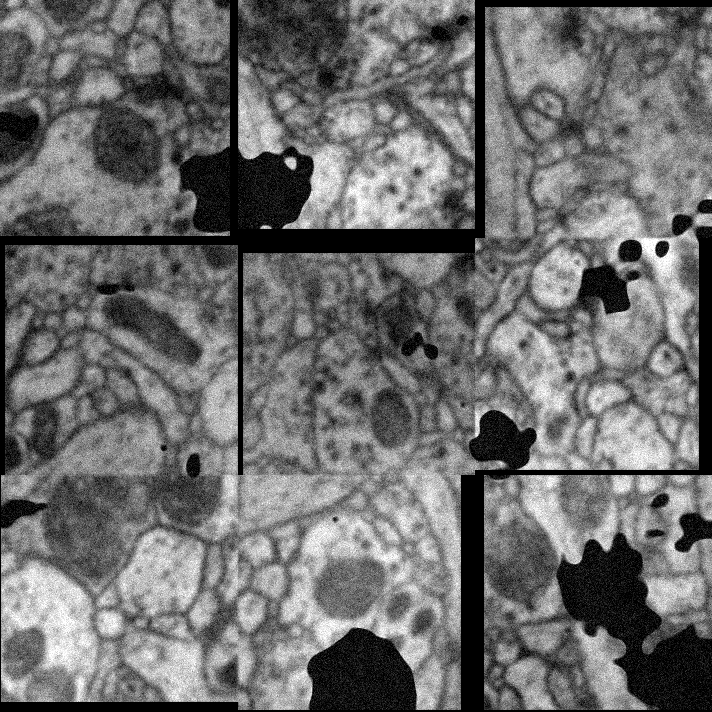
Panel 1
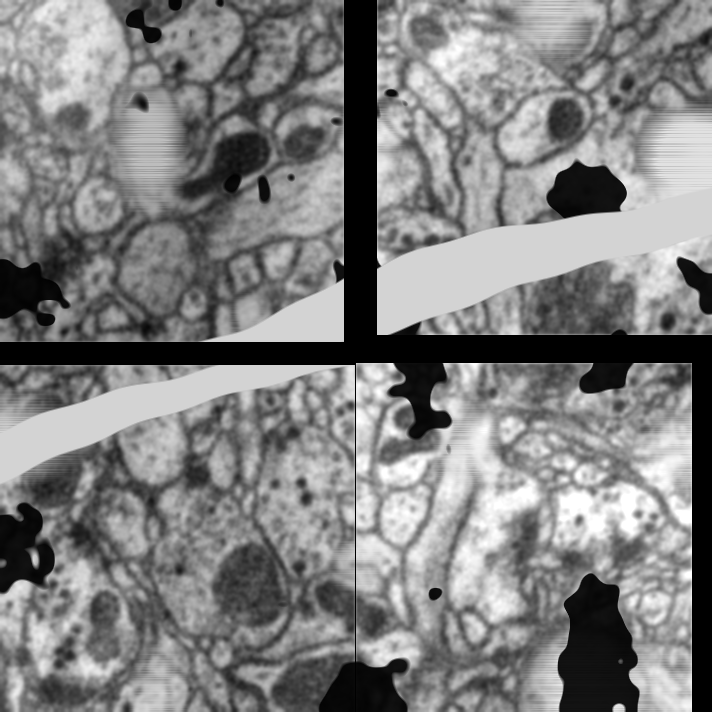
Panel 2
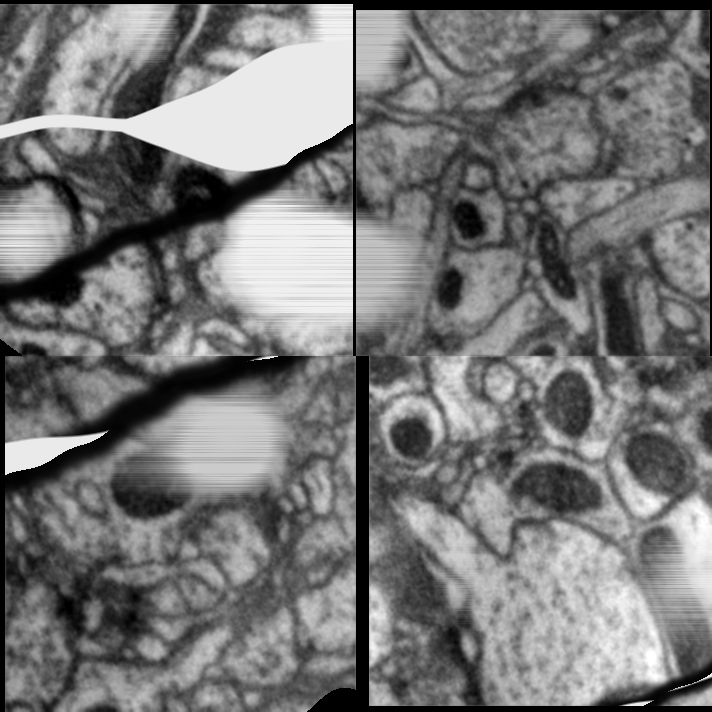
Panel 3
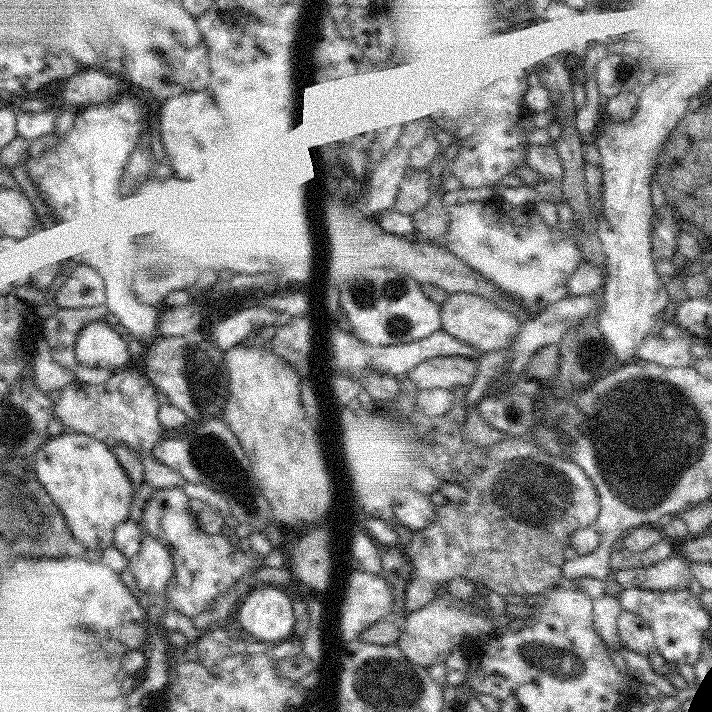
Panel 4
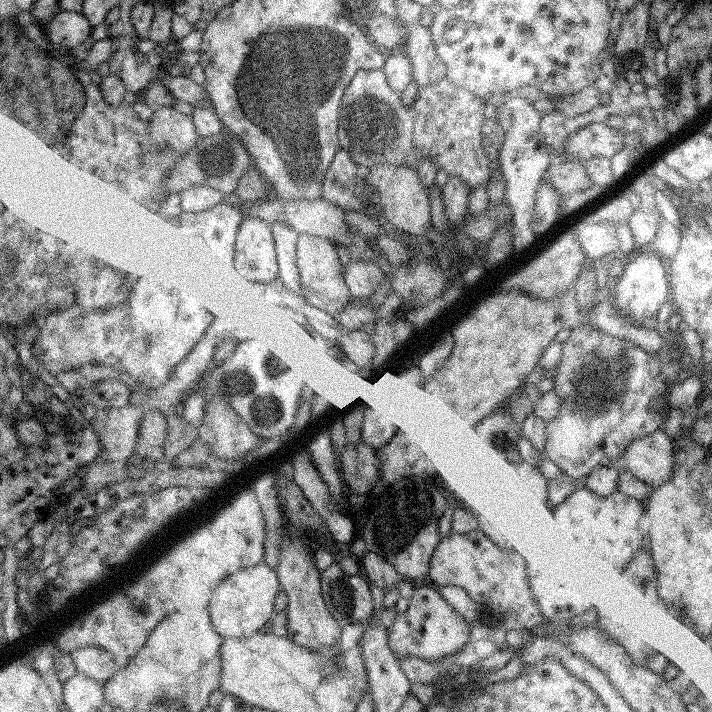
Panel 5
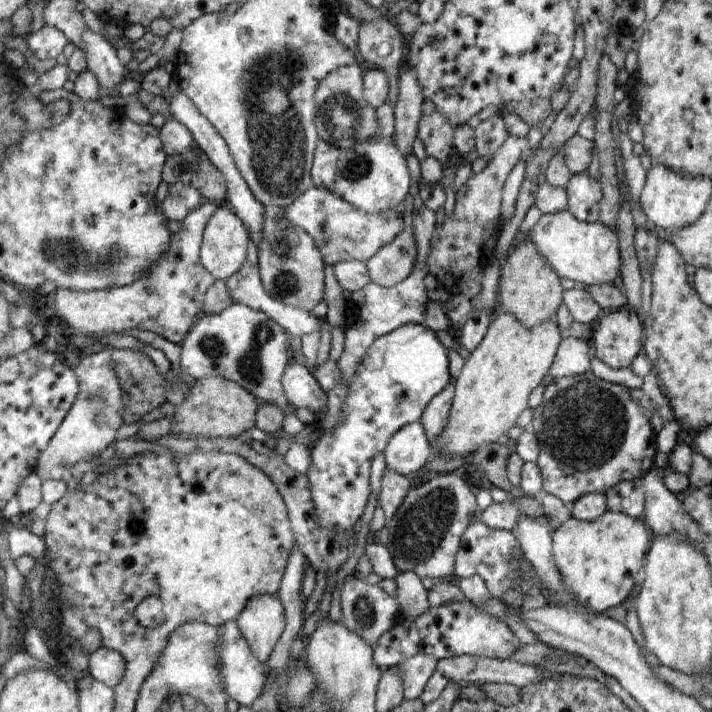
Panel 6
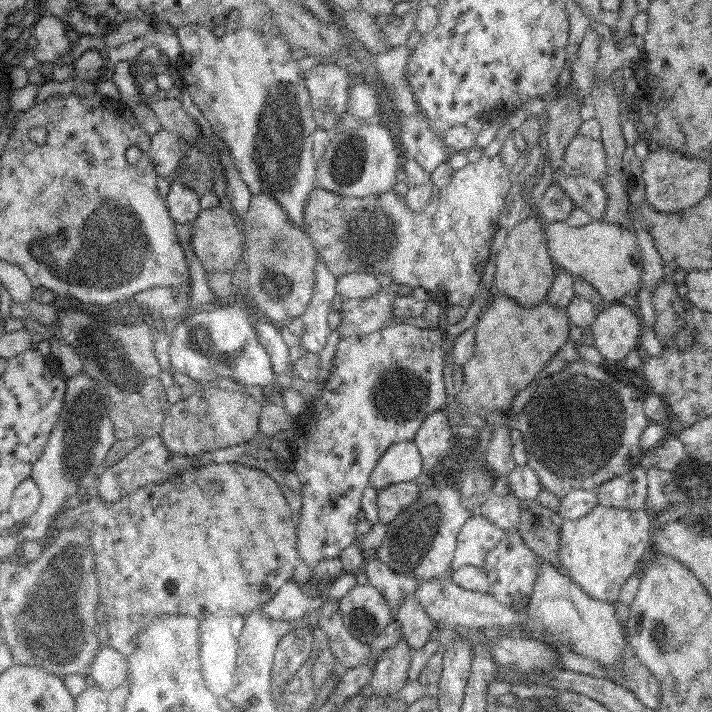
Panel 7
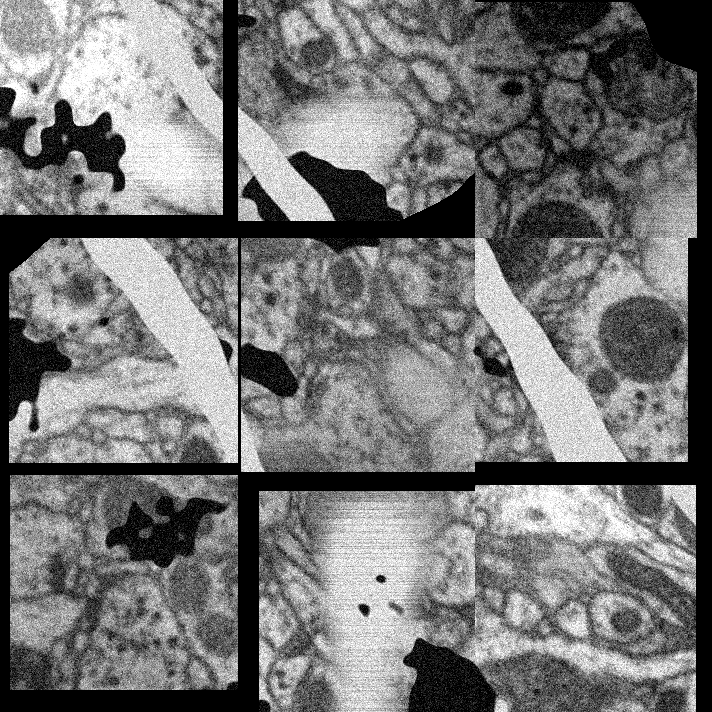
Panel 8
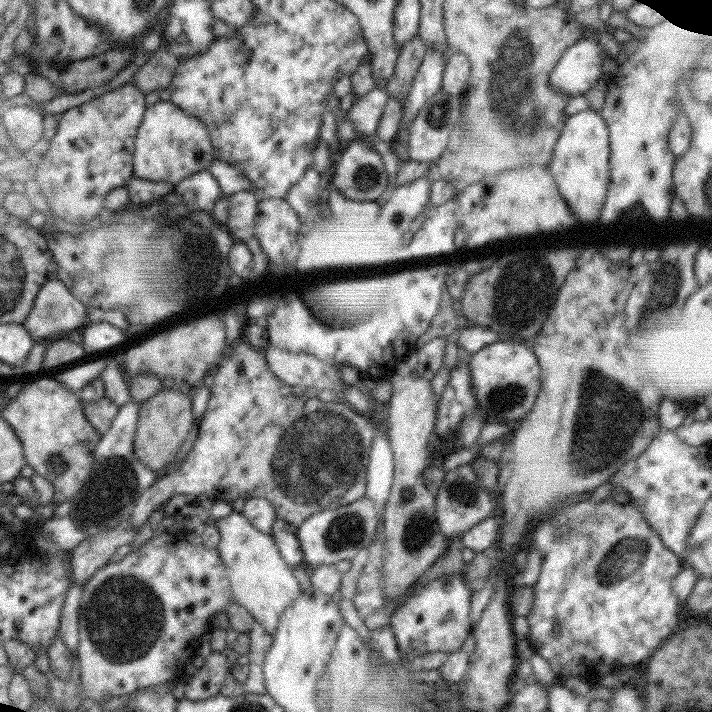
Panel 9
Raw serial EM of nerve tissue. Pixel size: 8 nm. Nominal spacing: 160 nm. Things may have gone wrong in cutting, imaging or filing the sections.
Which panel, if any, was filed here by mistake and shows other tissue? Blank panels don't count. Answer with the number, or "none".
3

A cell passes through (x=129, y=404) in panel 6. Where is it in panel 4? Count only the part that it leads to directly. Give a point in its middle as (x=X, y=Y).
(x=412, y=194)

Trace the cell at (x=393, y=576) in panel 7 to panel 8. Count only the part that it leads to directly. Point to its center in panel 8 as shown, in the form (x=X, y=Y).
(x=320, y=7)

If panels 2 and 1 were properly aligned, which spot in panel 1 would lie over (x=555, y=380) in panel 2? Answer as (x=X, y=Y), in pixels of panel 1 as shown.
(x=321, y=50)

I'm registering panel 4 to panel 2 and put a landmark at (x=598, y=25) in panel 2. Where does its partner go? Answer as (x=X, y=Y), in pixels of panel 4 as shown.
(x=112, y=75)

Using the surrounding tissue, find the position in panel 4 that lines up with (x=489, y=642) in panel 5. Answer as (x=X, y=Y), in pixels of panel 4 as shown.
(x=52, y=379)

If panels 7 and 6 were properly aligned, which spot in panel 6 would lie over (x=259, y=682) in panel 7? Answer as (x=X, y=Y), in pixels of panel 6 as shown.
(x=259, y=682)

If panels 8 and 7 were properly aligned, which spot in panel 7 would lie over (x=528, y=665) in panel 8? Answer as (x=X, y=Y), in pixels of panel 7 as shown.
(x=118, y=207)

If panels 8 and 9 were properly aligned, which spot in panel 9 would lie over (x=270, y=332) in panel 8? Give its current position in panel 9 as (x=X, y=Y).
(x=202, y=564)

